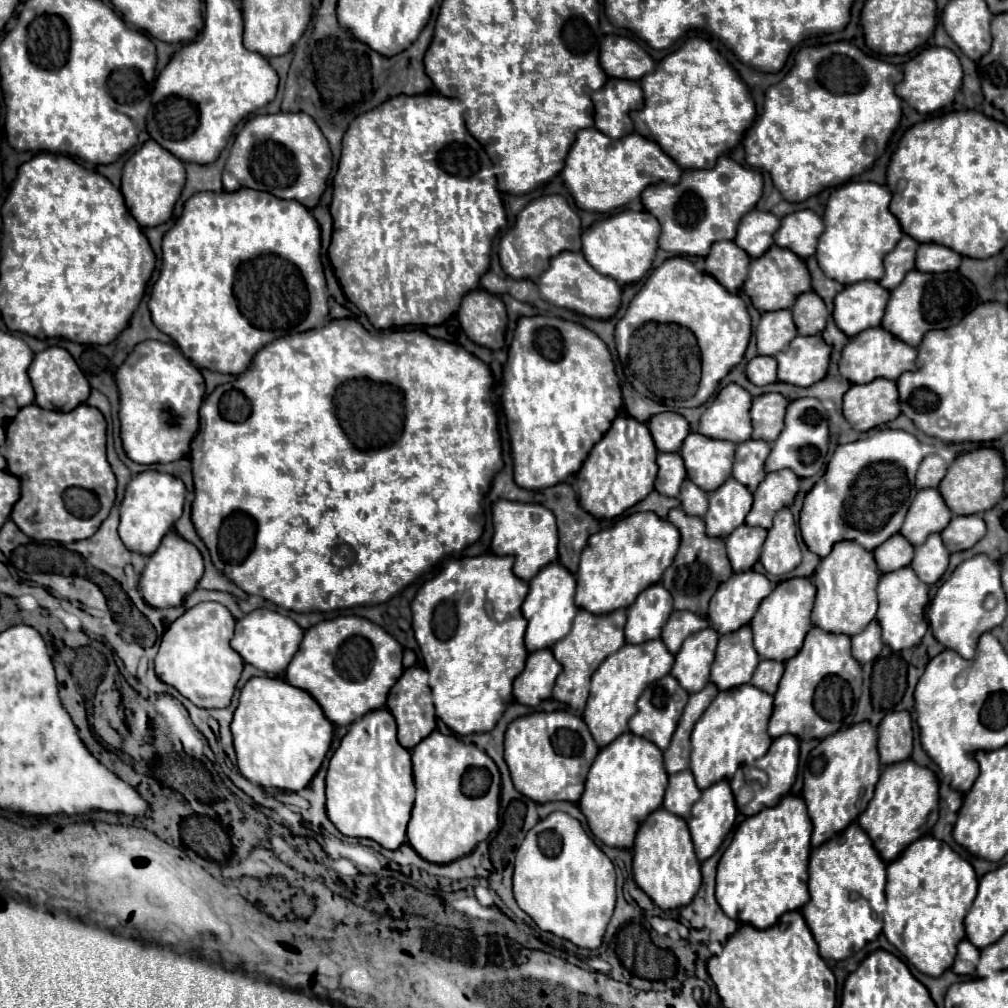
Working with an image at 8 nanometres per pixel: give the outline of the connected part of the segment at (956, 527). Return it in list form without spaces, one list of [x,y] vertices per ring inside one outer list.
[[[969,515],[969,517],[953,517],[949,527],[941,531],[943,545],[955,553],[971,549],[979,539],[985,535],[985,521],[981,515]]]

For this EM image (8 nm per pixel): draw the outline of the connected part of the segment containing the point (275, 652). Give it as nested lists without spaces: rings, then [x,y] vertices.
[[[257,609],[237,621],[231,647],[241,655],[245,663],[251,663],[253,667],[265,673],[281,675],[291,663],[295,651],[299,649],[301,639],[303,639],[303,629],[291,617],[281,615],[277,611],[269,611],[269,609]]]

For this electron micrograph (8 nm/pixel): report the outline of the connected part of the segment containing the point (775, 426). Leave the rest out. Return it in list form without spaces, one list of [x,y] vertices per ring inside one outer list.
[[[767,393],[753,399],[751,419],[753,419],[753,433],[751,439],[761,439],[773,443],[783,427],[787,399],[779,393]]]

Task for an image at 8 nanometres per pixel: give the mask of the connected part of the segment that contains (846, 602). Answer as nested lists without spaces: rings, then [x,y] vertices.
[[[853,541],[835,543],[833,551],[821,559],[811,581],[816,587],[815,607],[813,607],[811,621],[819,629],[827,633],[845,633],[853,637],[861,633],[875,619],[877,613],[875,589],[879,581],[879,571],[873,555],[865,551],[859,543]]]

